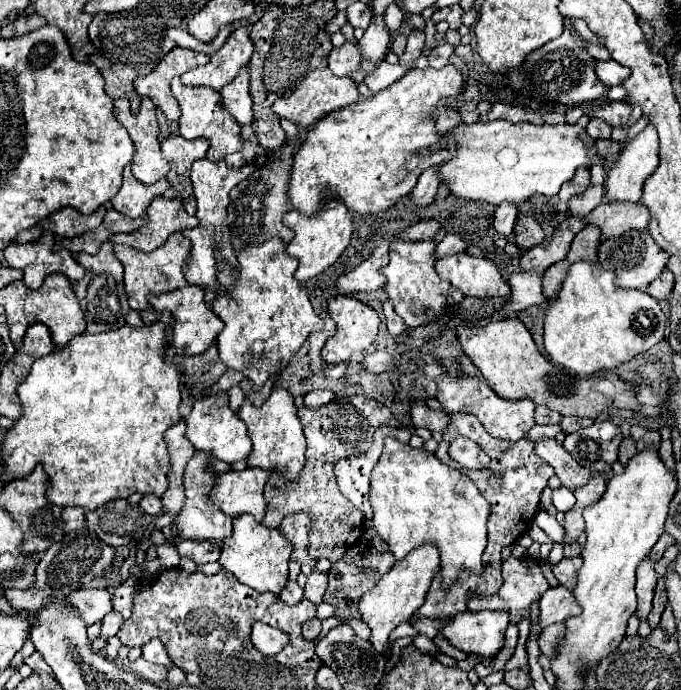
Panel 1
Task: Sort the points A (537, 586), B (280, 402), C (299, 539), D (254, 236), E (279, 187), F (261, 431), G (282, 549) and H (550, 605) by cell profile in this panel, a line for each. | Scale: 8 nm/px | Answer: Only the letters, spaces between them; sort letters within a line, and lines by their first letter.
A
B F
C
D E
G
H

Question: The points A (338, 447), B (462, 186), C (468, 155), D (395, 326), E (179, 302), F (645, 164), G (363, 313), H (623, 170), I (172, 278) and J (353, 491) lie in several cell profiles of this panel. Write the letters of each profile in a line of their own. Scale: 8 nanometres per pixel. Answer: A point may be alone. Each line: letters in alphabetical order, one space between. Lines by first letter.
A
B C
D
E
F H
G
I
J

